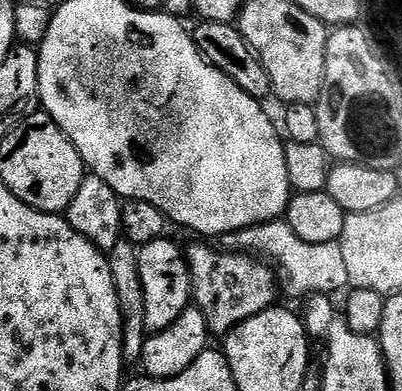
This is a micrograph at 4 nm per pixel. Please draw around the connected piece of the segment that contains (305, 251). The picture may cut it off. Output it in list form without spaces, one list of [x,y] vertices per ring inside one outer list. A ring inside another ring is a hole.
[[[285,220],[263,222],[260,226],[239,230],[230,235],[229,242],[236,251],[258,252],[270,259],[277,267],[277,278],[281,283],[282,293],[287,293],[291,298],[303,300],[317,294],[335,296],[338,290],[348,289],[348,269],[338,242],[305,244],[305,240],[301,240],[301,236],[297,236],[297,232],[293,232],[293,228]]]

